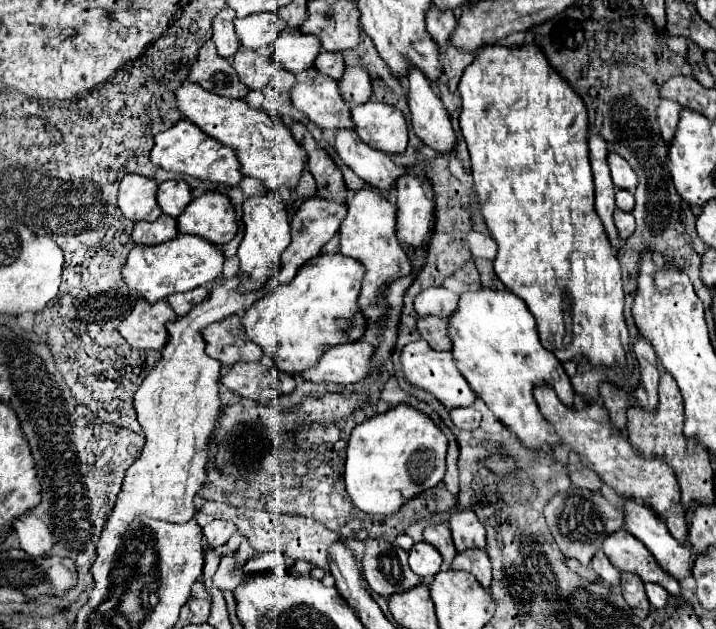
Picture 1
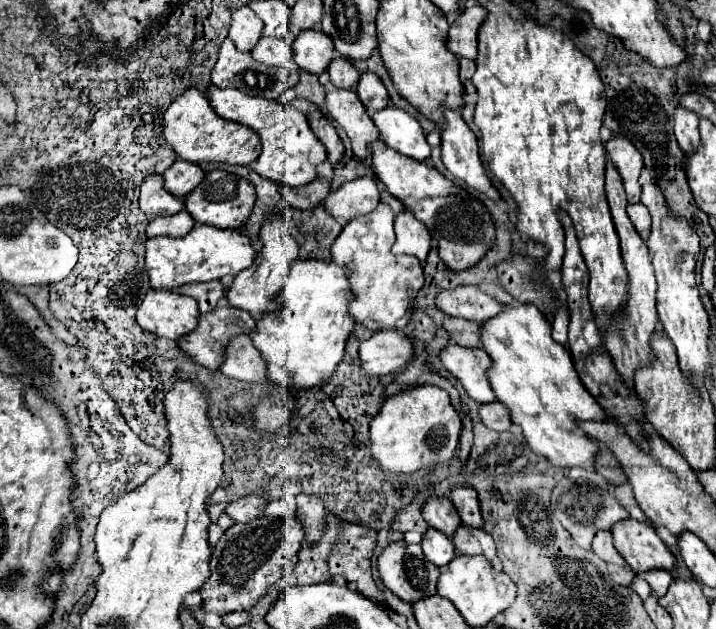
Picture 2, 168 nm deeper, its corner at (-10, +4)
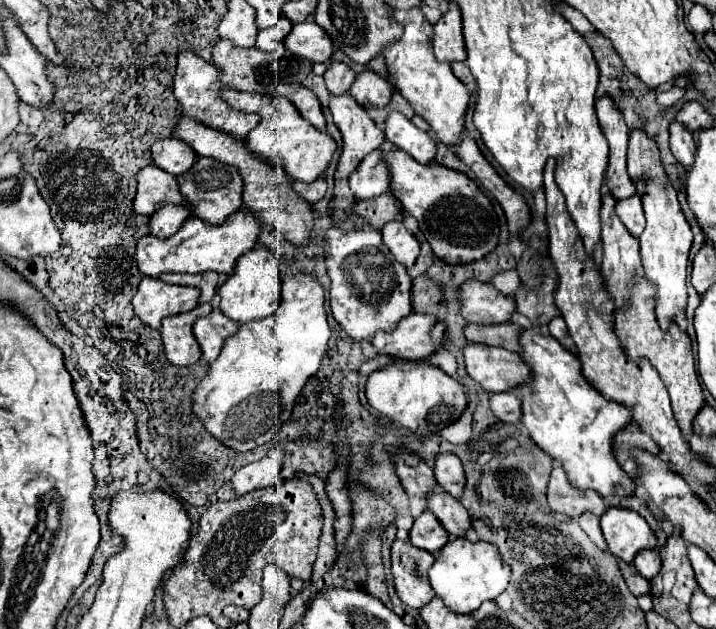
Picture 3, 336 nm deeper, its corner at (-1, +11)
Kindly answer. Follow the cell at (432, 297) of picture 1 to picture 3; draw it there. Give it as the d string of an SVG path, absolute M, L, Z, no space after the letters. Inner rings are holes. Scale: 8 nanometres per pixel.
M467 282L459 290L463 316L475 324L505 324L515 314L515 302L485 282Z

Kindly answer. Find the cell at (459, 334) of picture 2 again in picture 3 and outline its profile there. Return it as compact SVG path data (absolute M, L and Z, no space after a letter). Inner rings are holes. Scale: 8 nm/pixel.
M509 322L509 324L499 324L499 326L483 326L483 324L469 324L465 328L465 338L469 342L481 342L487 346L499 346L511 352L521 352L519 336L523 328Z

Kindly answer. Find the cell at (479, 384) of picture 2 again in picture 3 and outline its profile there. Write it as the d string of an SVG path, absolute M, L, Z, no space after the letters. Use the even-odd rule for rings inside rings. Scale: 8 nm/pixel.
M469 344L463 348L469 376L487 392L507 392L531 380L531 368L519 360L519 354L487 344Z

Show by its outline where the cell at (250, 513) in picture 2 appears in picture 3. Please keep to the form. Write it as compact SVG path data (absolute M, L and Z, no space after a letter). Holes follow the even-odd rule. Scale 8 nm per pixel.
M277 444L273 446L265 458L253 462L253 464L247 464L243 466L241 470L235 472L235 476L231 478L233 482L233 490L243 496L251 490L257 490L257 488L267 488L271 484L277 482L277 476L281 472L281 464L283 464L283 446Z

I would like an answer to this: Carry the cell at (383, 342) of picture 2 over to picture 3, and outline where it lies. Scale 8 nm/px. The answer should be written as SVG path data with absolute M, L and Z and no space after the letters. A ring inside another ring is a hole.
M415 312L405 316L391 334L377 332L371 344L379 350L379 354L403 360L423 360L431 356L439 346L431 338L435 324L437 324L435 316Z

